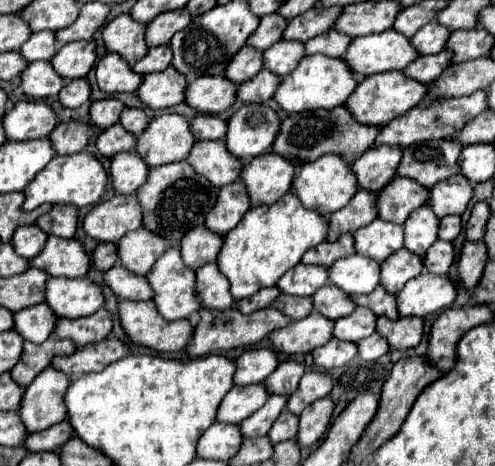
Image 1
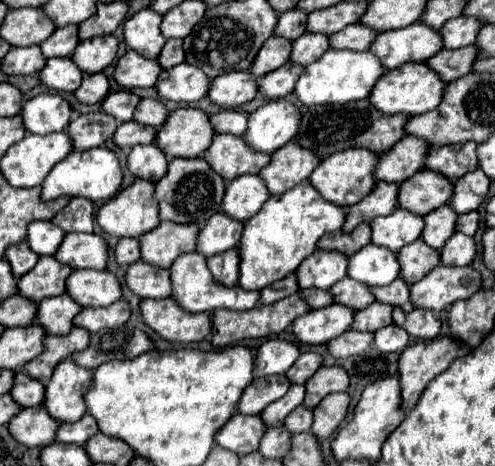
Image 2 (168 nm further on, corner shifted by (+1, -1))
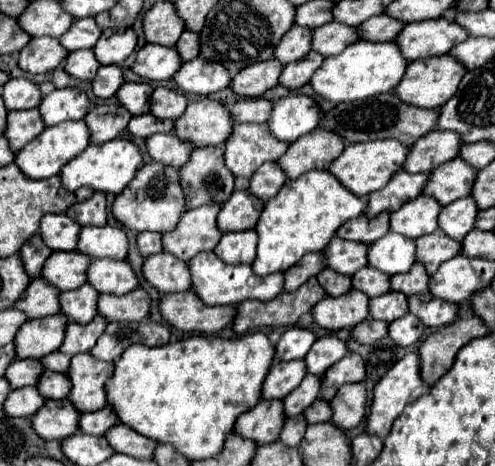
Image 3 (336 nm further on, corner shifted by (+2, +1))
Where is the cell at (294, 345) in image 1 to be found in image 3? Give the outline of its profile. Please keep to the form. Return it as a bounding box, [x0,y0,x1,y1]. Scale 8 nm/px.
[313,290,369,332]

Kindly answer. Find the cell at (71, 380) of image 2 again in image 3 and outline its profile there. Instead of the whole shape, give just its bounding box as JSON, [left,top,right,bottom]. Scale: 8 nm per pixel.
[67,352,113,412]

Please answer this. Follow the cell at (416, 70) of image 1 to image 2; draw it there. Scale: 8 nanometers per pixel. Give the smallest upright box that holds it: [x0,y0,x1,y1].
[426,46,478,82]

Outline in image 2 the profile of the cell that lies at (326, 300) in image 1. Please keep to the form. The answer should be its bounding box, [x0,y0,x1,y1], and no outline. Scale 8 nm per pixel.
[330,278,376,310]

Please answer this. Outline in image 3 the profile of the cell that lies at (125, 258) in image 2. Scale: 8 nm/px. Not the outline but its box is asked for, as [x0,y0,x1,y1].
[137,232,163,256]

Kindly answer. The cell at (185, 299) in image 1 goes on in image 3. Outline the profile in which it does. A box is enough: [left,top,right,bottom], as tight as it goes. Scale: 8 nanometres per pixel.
[189,252,285,306]

